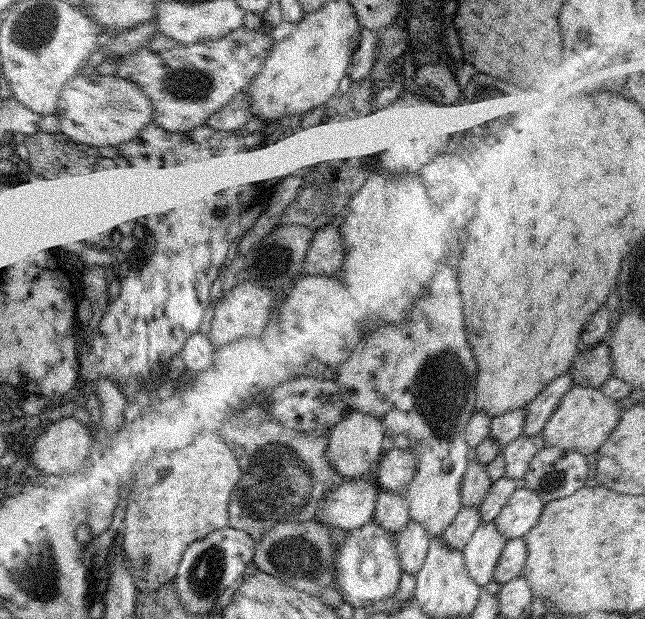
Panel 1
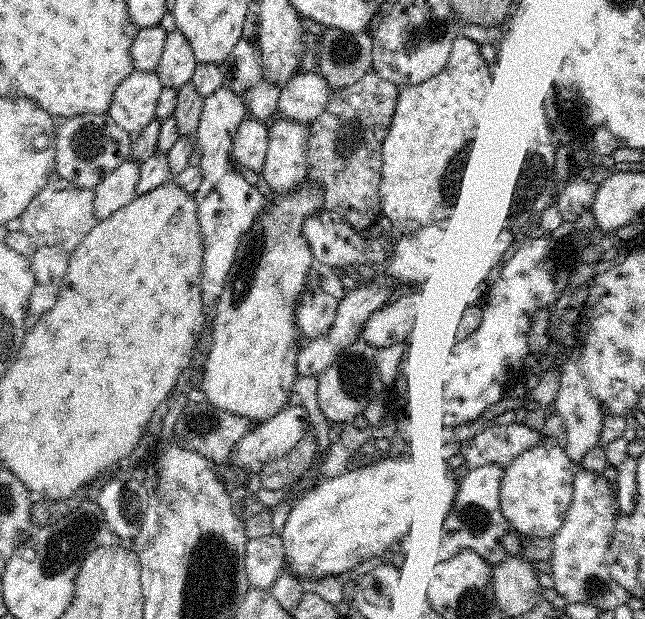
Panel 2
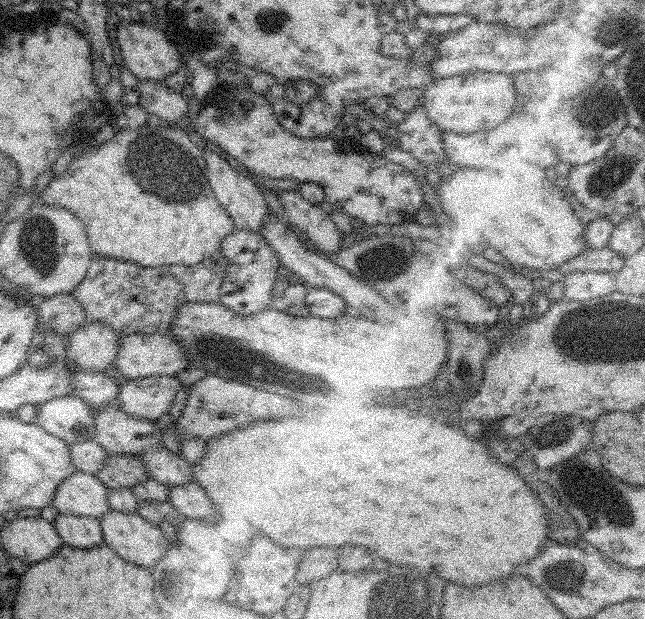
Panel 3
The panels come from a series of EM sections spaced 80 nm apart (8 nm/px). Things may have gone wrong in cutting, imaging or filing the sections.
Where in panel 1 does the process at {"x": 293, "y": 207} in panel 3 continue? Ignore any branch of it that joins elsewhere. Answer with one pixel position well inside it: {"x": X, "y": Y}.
{"x": 245, "y": 311}

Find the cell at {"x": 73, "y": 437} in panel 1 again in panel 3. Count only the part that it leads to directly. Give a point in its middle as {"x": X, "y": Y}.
{"x": 148, "y": 53}

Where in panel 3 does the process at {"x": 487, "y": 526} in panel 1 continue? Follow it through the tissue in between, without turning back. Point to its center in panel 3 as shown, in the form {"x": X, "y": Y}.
{"x": 84, "y": 495}

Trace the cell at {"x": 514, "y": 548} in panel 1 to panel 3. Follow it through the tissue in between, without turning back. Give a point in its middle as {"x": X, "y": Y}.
{"x": 77, "y": 531}

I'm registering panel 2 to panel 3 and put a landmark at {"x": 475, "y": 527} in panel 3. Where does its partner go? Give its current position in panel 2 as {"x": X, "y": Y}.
{"x": 52, "y": 416}

